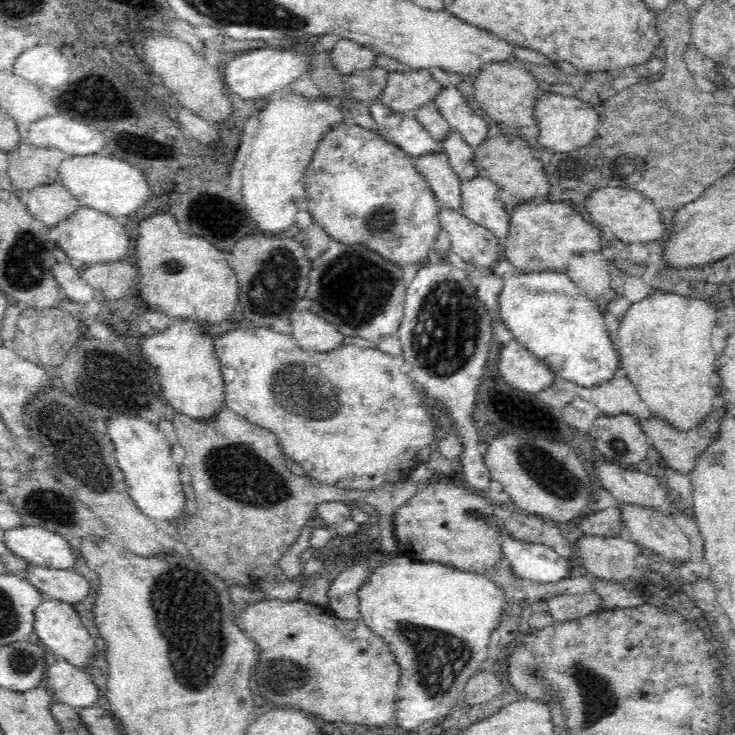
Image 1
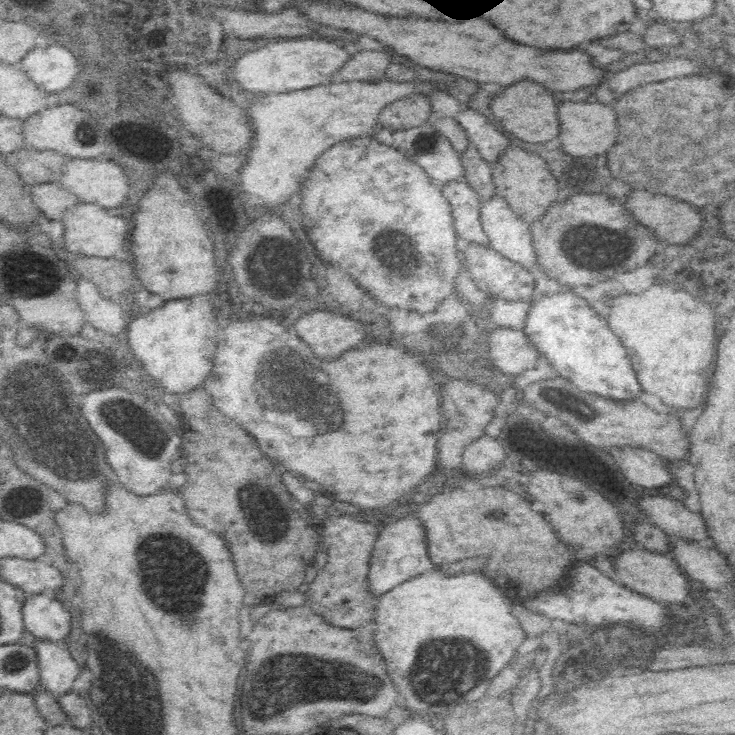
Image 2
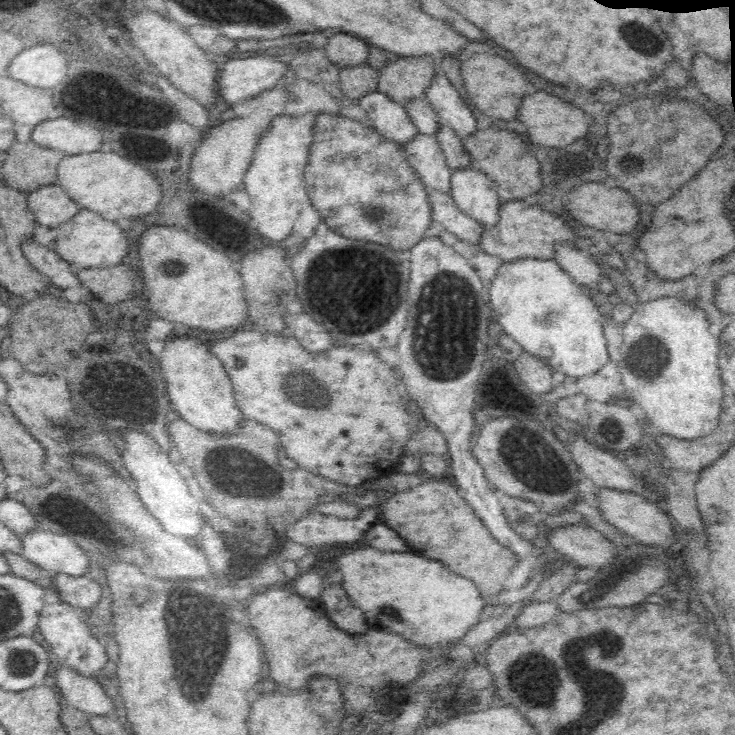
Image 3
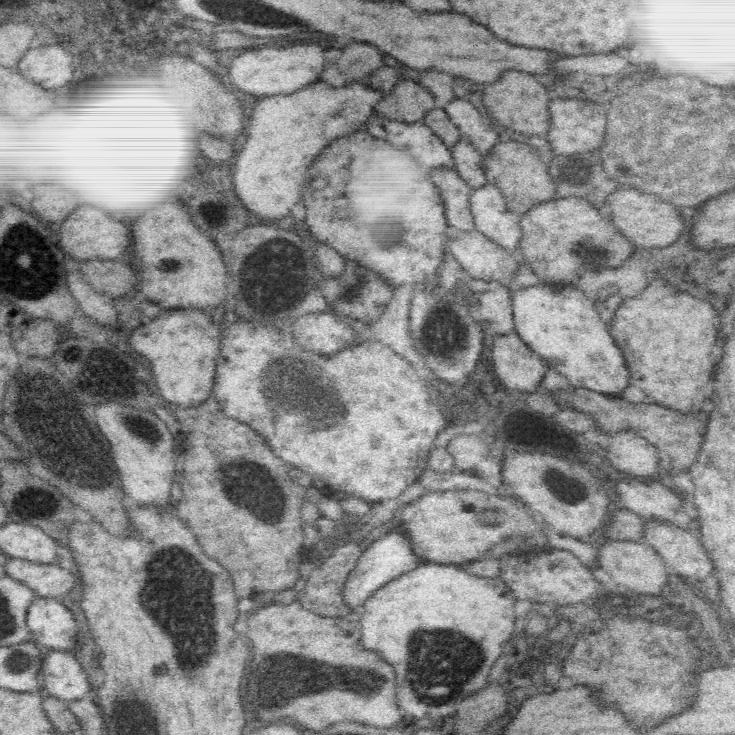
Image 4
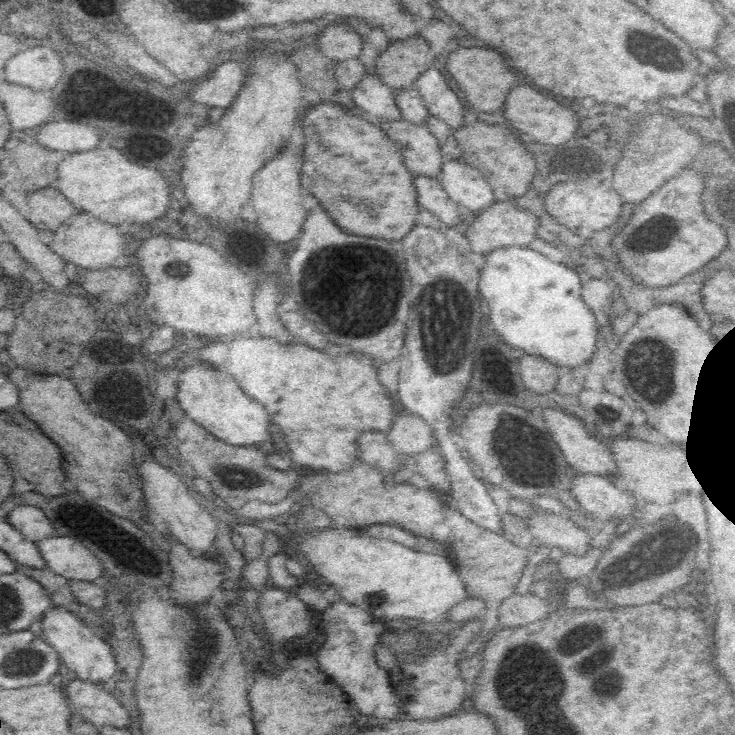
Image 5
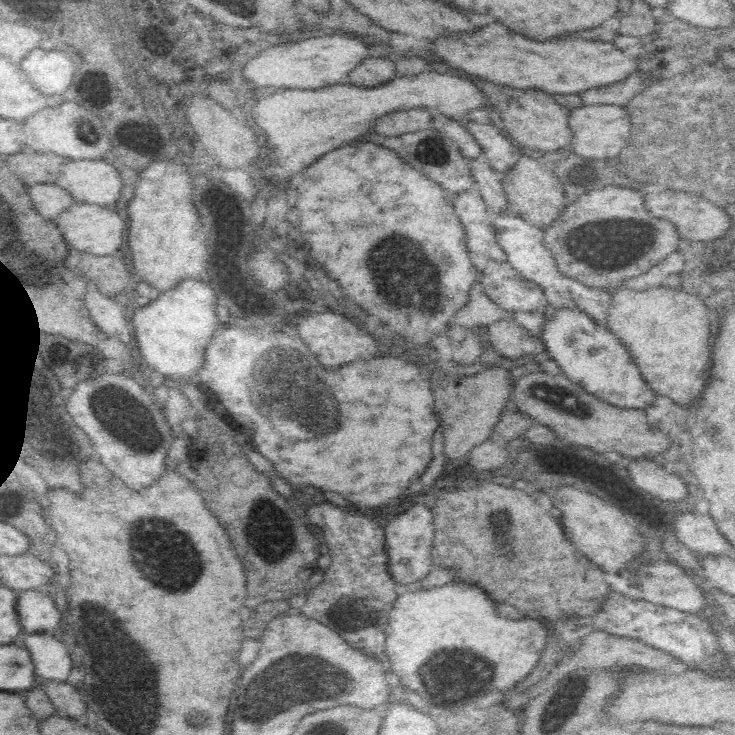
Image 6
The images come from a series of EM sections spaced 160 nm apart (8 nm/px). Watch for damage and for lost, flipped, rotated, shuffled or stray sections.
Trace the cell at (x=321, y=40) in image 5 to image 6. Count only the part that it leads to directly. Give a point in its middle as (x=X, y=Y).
(x=373, y=71)

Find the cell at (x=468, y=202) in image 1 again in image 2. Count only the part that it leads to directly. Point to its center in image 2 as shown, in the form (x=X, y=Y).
(x=509, y=235)

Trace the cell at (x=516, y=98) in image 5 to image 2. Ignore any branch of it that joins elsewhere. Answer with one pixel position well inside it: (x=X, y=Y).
(x=586, y=129)

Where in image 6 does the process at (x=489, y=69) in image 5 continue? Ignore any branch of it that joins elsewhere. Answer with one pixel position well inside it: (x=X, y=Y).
(x=537, y=122)

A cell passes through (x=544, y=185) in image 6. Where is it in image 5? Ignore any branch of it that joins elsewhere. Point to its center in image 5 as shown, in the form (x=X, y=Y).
(x=507, y=165)

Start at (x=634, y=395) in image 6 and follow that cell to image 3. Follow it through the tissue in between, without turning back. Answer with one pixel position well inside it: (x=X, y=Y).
(x=543, y=309)

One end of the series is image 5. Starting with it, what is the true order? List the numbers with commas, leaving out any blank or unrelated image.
5, 3, 1, 4, 2, 6

